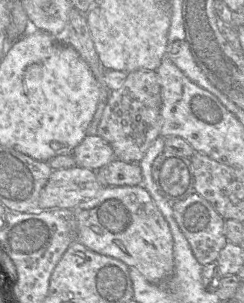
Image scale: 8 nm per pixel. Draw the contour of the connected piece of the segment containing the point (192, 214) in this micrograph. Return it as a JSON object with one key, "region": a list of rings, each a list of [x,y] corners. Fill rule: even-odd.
{"region":[[[194,192],[173,205],[173,215],[197,261],[203,266],[216,262],[228,240],[225,234],[225,220],[211,204]]]}

